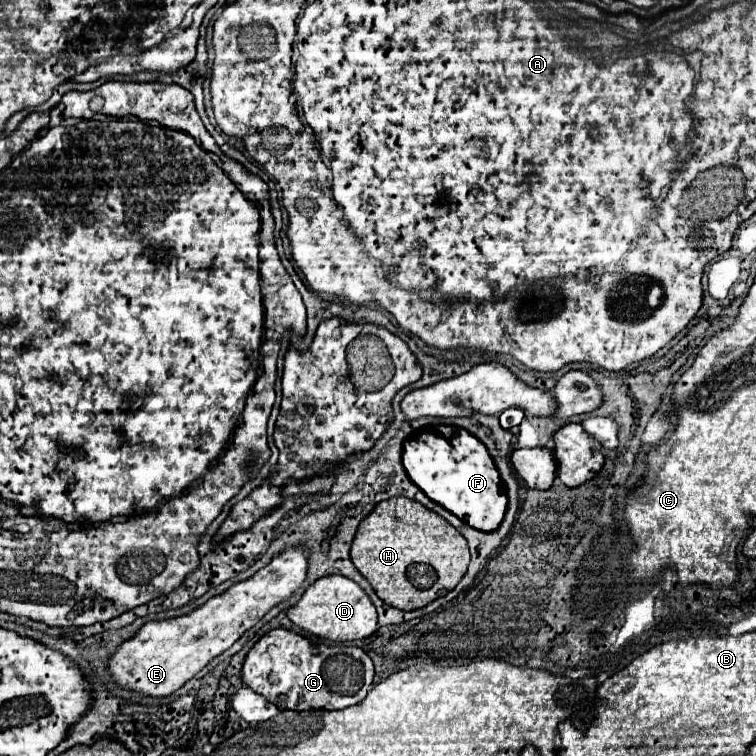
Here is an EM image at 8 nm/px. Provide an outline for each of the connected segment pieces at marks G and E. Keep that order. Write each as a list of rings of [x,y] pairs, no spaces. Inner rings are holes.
[[[270,630],[248,652],[242,664],[242,682],[278,708],[292,704],[308,710],[342,710],[358,704],[372,686],[374,664],[370,656],[356,646],[312,644],[306,636],[290,630]]]
[[[286,546],[268,566],[226,592],[212,596],[190,614],[146,622],[130,640],[124,640],[108,658],[110,678],[124,690],[166,698],[196,676],[212,658],[226,652],[246,630],[264,618],[280,602],[288,600],[306,580],[306,546]]]

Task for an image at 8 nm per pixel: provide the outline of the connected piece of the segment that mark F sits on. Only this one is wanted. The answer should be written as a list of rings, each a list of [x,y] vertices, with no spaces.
[[[434,426],[430,430],[412,432],[402,444],[402,464],[404,464],[404,470],[410,476],[410,480],[418,488],[422,488],[422,492],[430,500],[444,506],[454,516],[458,516],[460,520],[470,524],[472,528],[492,532],[500,526],[504,512],[506,512],[506,504],[508,504],[506,492],[502,492],[500,474],[498,474],[498,470],[488,454],[486,446],[476,436],[472,436],[468,430],[456,428],[456,426]]]

